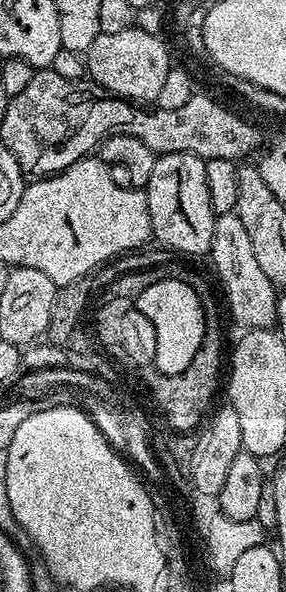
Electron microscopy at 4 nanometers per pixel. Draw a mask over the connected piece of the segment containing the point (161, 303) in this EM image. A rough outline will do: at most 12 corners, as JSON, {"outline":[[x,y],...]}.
{"outline":[[154,278],[135,308],[154,325],[153,363],[183,373],[207,333],[190,280]]}

